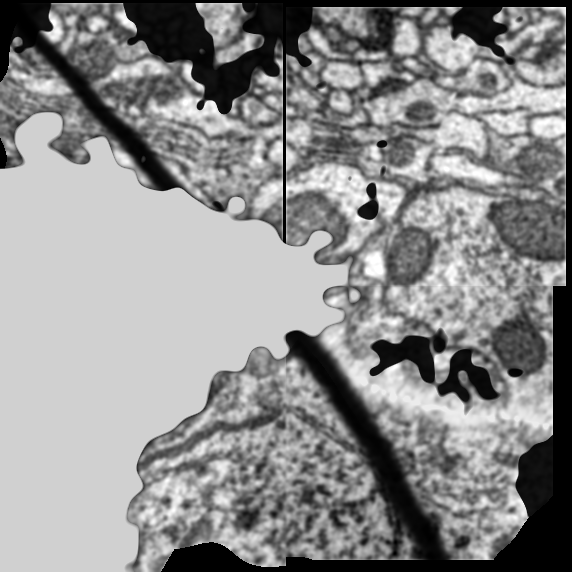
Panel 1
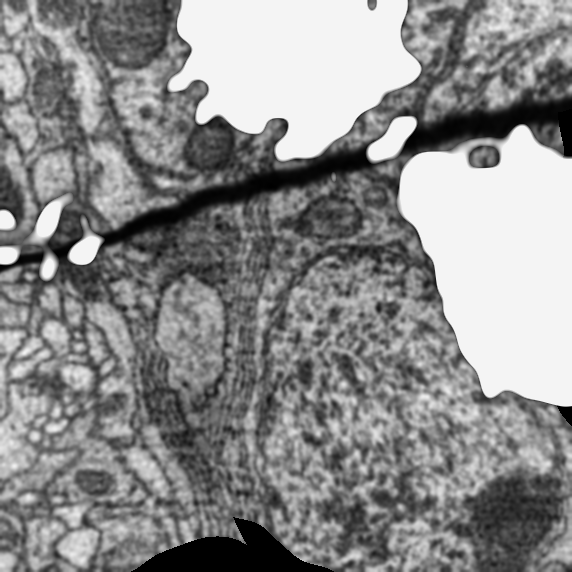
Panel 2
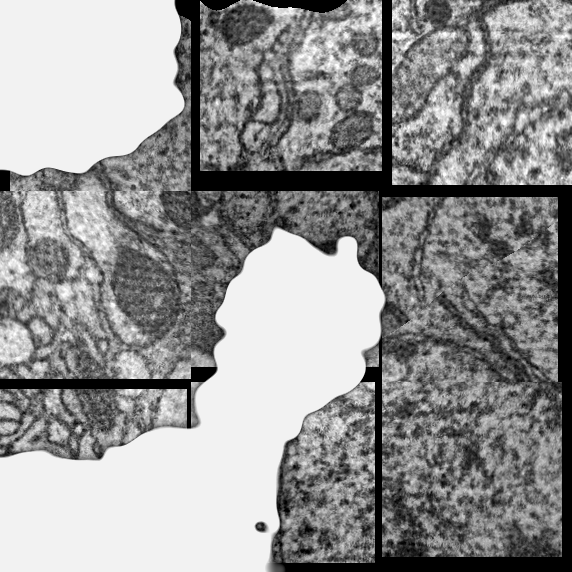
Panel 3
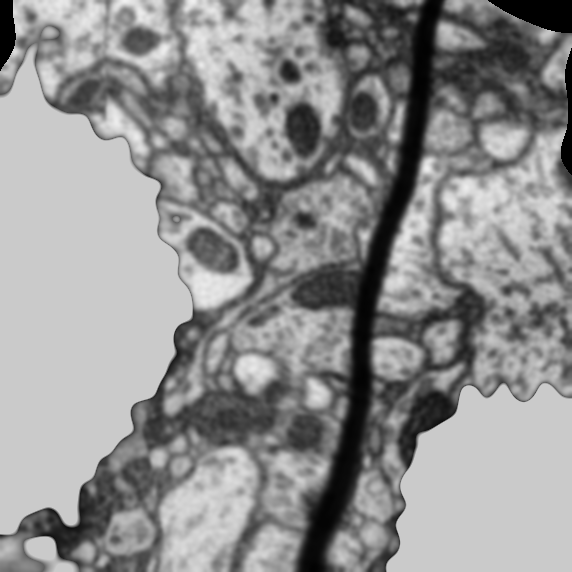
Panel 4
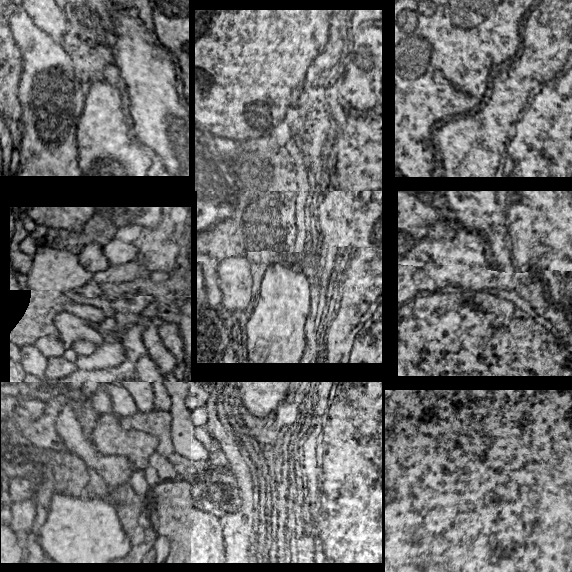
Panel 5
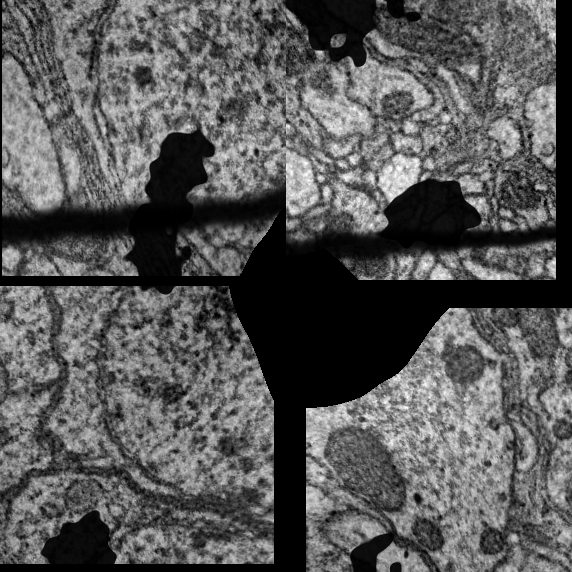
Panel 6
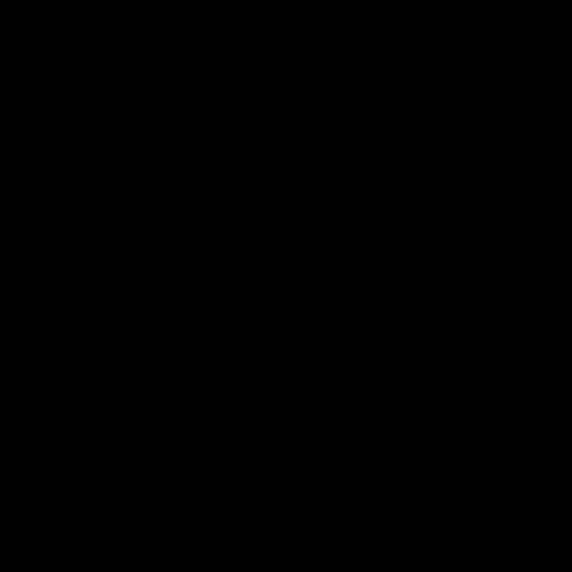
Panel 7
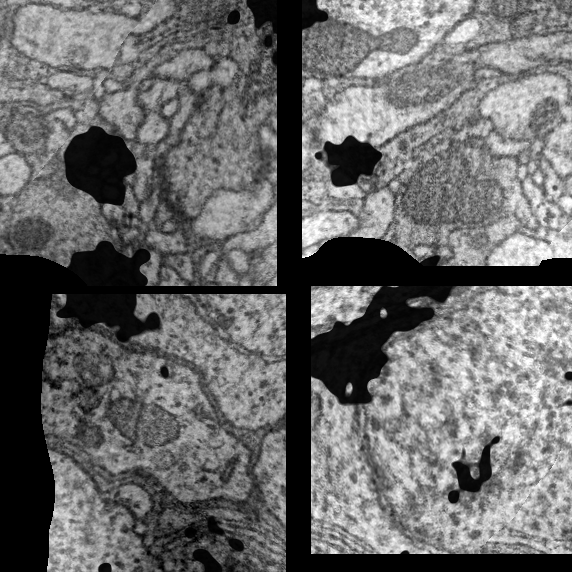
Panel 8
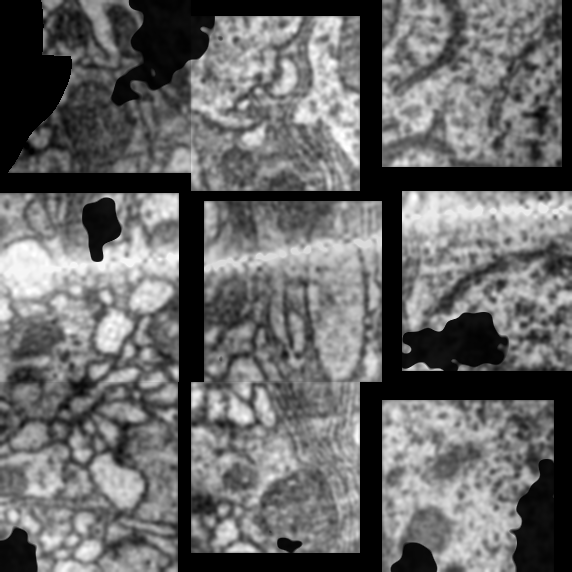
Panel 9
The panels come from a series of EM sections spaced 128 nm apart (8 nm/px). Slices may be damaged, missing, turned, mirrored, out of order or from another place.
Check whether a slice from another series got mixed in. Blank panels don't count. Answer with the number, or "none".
4

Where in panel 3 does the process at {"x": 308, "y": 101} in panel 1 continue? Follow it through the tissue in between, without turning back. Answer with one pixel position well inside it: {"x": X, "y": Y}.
{"x": 53, "y": 403}

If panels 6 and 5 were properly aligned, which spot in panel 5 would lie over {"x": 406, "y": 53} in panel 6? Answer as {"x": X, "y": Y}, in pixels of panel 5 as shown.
{"x": 156, "y": 134}

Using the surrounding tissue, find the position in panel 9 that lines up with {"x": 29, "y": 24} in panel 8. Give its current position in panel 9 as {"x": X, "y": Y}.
{"x": 344, "y": 276}

